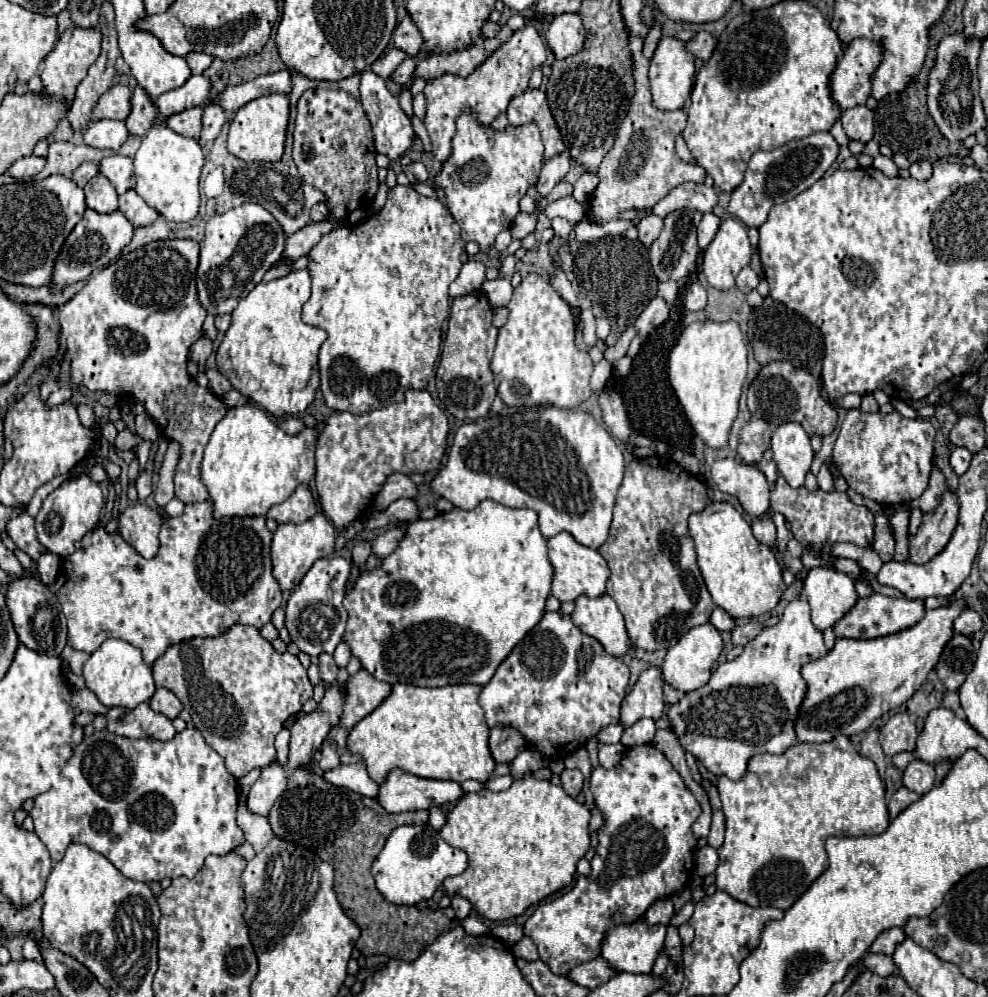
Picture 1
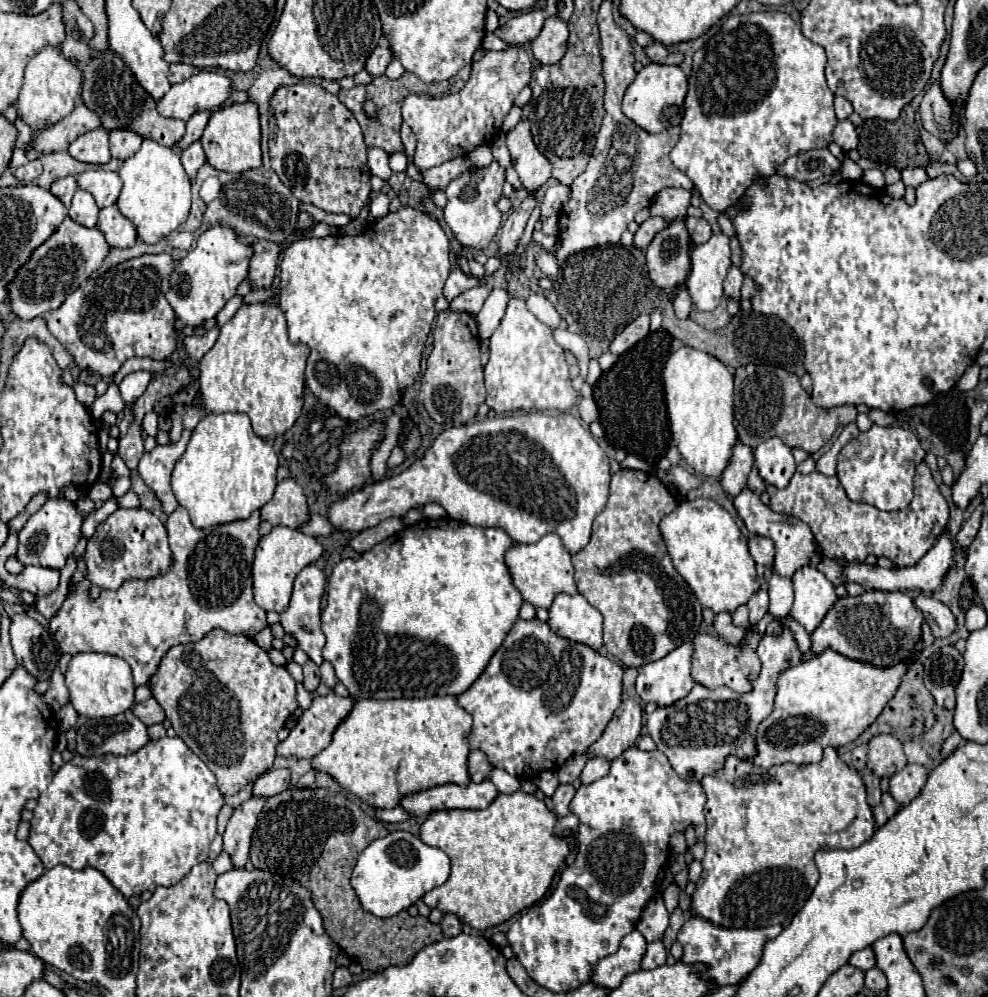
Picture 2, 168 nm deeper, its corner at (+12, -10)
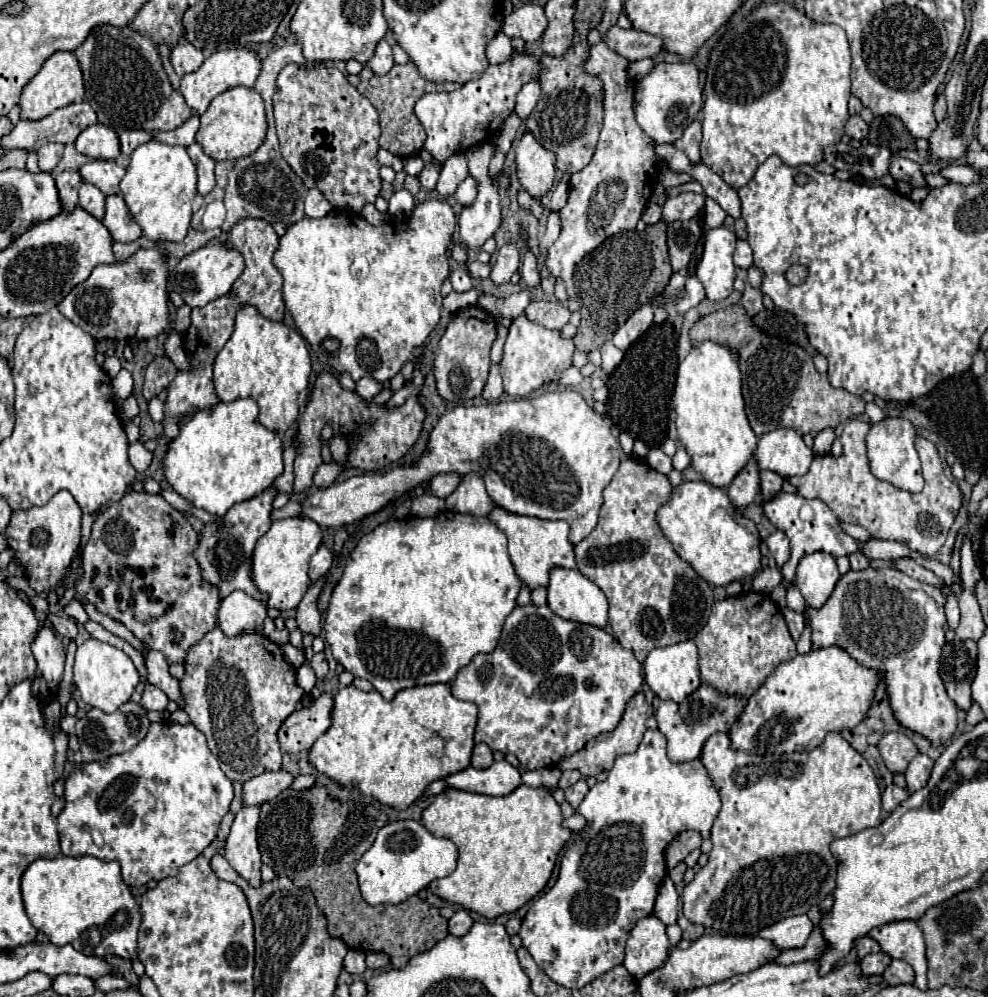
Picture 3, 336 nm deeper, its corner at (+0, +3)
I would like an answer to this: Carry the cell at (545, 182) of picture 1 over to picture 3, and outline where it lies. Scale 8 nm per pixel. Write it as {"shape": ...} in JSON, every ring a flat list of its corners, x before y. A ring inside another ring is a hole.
{"shape":[[510,243,510,245,504,245,500,251,498,251,498,257,492,265,492,271,490,271,490,279,494,285,502,285,502,283,508,283,510,277,518,271,520,267,520,251,518,251,518,245]]}

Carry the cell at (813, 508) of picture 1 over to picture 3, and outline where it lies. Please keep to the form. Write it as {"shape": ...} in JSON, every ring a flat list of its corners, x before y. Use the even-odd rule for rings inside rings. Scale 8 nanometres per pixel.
{"shape":[[860,419,848,421,844,427,840,441,842,441,842,455,818,455,814,457,810,471,802,477,792,477,790,481,798,487,798,493,802,497,816,497,824,501,834,515,840,521,854,523,864,527,872,537,878,539,890,539,904,543,910,547,910,551,916,551,920,555,932,557,946,541,948,529,954,523,958,509,962,505,962,493,956,483,946,479,942,471,942,461,938,457,938,451,934,443,928,439,916,435,916,451,922,461,922,473,924,473,924,489,920,493,908,493,892,483,880,481,872,475,868,455,866,455,866,435,870,431,870,425]]}

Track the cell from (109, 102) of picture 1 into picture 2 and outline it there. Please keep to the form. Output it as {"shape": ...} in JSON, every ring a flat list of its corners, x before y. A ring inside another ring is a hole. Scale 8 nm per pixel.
{"shape":[[80,100,76,102,76,108,72,110,70,116,62,118,60,122,56,122,52,128,44,130,32,144,36,150,40,152,58,152,58,150,68,150,70,142,74,142,78,136,100,128,102,120,100,116,86,108,86,104,82,104]]}

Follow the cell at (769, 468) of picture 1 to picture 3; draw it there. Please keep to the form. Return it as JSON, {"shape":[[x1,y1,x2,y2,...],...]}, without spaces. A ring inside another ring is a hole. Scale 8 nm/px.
{"shape":[[760,471,760,495,762,501,770,501,776,493,782,491,784,479,774,471]]}

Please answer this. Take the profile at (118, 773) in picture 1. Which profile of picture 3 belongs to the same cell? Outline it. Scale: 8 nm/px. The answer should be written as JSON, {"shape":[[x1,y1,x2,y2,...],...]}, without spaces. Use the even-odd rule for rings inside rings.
{"shape":[[150,723,148,735,134,749,130,749,130,751,126,751,122,755,116,755,116,757,108,757,104,761,94,761,94,763,78,765,76,771,74,771,74,775,70,775,66,779,64,797,66,797,66,807,58,815,58,833,60,833,62,853,64,855,70,855,70,857,92,855,92,857,102,859,102,861,118,861,120,867,122,867,122,879,124,879,124,883,130,885,130,887,134,887,134,885,146,885,150,879,160,881,164,877,174,877,182,865,186,865,192,859,196,859,216,839,218,825,220,825,222,817,228,813,228,809,230,809,230,801,234,797,234,789,232,789,232,781,220,769,218,759,208,749,206,737,192,723,188,723,188,725,178,725,178,723,172,723,172,725,170,723]]}

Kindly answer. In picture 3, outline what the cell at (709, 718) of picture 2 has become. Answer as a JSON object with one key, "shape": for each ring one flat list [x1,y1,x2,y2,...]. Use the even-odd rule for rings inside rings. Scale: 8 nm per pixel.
{"shape":[[702,685,698,691,694,691,684,703,674,701,662,701,662,705,656,709,654,717,658,721,658,729,664,733,668,741,668,757,672,763,686,763,692,759,698,759,702,753,702,745,708,739,710,733,718,731,730,731,732,723,738,719,746,705,746,697,728,697,718,695,710,685]]}

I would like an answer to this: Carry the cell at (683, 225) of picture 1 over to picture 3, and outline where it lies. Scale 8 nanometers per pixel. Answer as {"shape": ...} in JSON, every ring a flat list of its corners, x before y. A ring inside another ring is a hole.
{"shape":[[700,219,674,221,668,225,668,253,674,271,688,267,700,237,702,237]]}

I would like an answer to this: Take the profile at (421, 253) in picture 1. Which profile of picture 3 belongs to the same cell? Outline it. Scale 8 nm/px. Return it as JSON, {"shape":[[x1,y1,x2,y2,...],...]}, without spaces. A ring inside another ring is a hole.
{"shape":[[424,201,416,205,410,219,388,221,380,227,370,225,362,215,350,215,342,209,334,209,322,219,304,217,286,227,272,263,284,279,284,305,324,367,336,373,348,371,354,381,370,375,386,383,406,361,414,359,412,349,428,339,440,319,440,285,450,277,448,245,454,227,454,211,444,201]]}

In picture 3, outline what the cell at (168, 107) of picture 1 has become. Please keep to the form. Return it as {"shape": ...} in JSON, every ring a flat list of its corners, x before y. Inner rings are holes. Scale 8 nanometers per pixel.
{"shape":[[250,49,216,51,210,57,206,57,206,61,202,63,202,67,198,71,188,73,188,75,182,77,180,93,186,99,188,107,194,113,202,115,216,95,220,95,220,93,224,93,232,87,254,87,254,81,260,75,260,69,262,69,262,61,260,61,256,51,250,51]]}

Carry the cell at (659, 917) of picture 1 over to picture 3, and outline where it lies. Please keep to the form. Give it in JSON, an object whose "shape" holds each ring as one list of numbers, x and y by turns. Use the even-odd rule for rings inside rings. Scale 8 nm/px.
{"shape":[[648,915,646,919,640,919,630,931,624,967,634,979,640,981,650,971,662,967,668,951,670,943,666,937,666,925,656,915]]}

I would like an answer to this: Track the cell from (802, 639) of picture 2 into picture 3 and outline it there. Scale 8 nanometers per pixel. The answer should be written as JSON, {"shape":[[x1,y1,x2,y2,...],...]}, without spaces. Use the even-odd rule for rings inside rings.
{"shape":[[790,583,790,585,786,587,786,605,792,607,794,611,804,611,806,601,804,601,802,593,798,591,798,587,796,587,794,583]]}

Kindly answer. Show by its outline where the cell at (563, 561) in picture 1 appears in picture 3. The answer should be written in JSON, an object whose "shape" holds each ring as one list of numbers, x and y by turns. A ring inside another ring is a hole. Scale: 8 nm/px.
{"shape":[[496,503,492,505,492,511,488,513,488,519,506,533,508,537,508,553,510,561,516,569,516,575,530,587,546,587,550,569,554,567,566,567,576,569,574,561,574,545,568,541,568,523,566,521,546,521,546,519,534,519,526,515,514,515,510,511,502,511]]}

